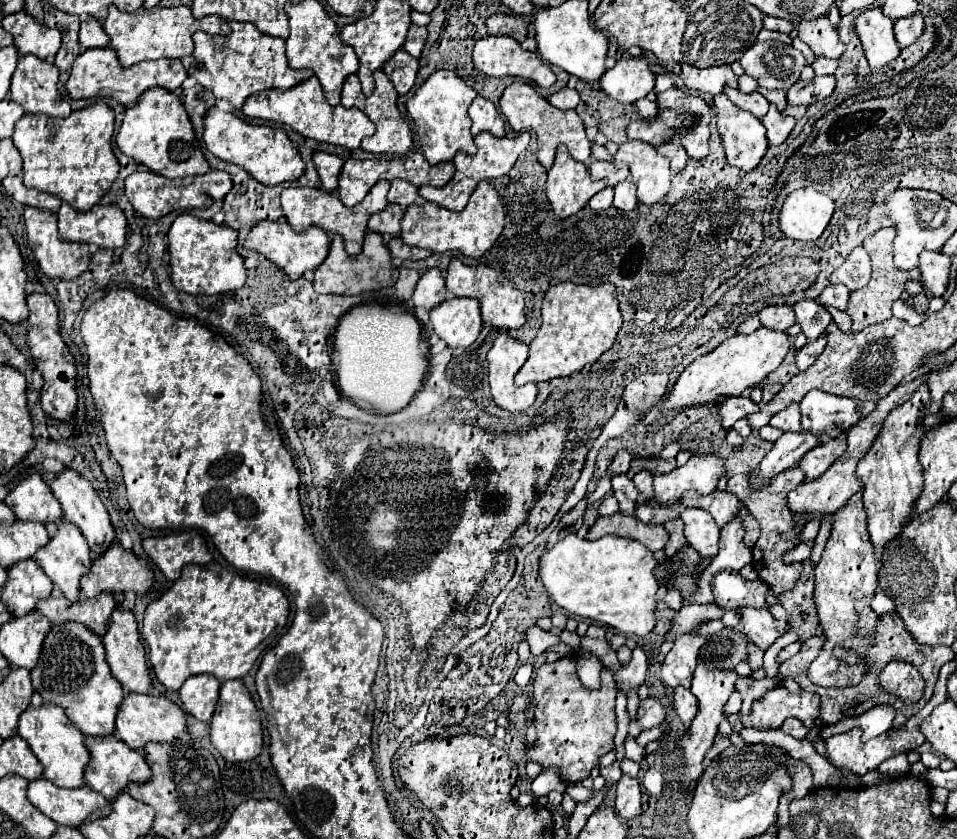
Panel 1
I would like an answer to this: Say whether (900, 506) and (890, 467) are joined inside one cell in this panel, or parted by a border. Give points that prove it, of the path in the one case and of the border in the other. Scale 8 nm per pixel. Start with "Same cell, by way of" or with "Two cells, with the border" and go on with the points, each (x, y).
Same cell, by way of (901, 483)

